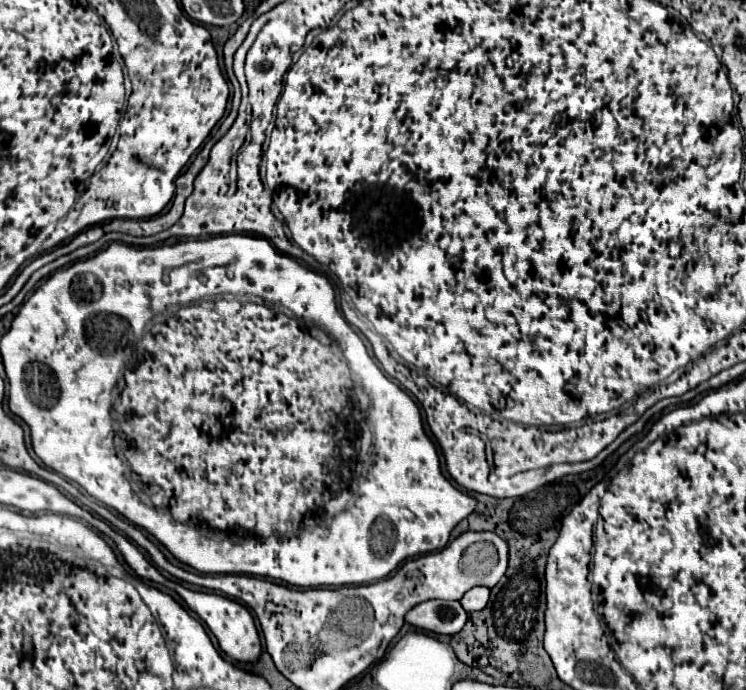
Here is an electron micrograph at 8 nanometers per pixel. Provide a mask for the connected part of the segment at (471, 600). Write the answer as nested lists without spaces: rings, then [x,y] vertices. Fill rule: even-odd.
[[[473,587],[471,591],[467,591],[467,593],[461,597],[461,605],[463,605],[467,611],[479,611],[479,609],[483,609],[483,607],[487,605],[489,593],[491,593],[489,587]]]

